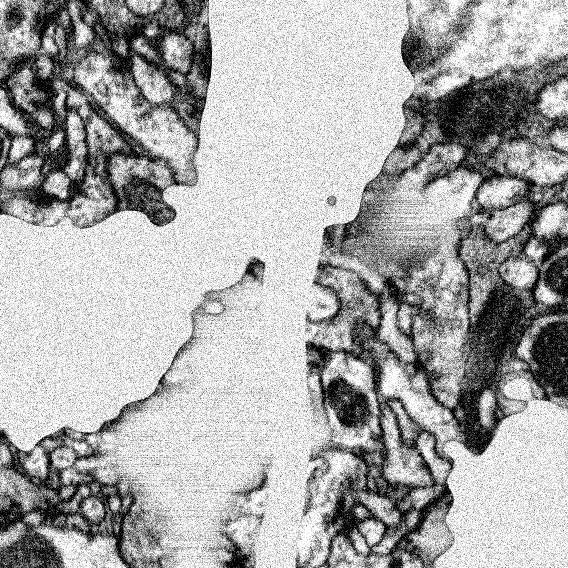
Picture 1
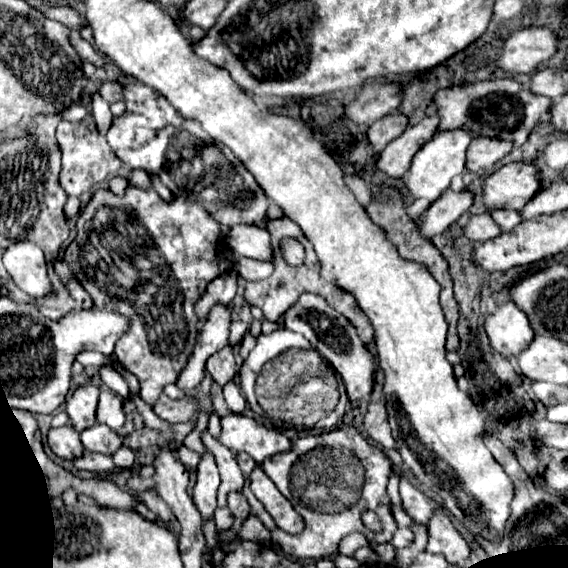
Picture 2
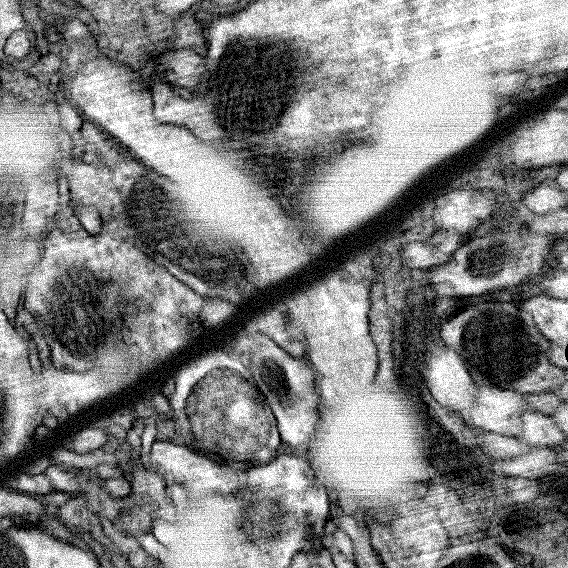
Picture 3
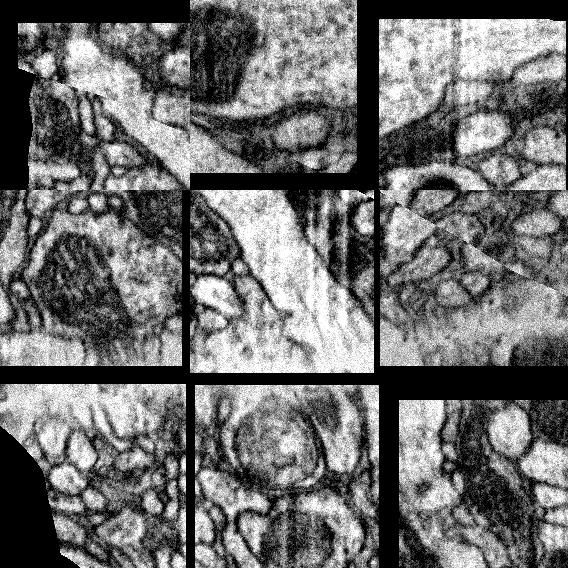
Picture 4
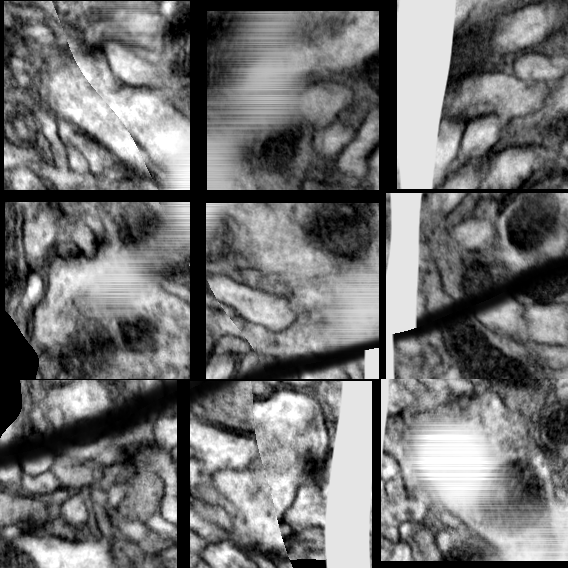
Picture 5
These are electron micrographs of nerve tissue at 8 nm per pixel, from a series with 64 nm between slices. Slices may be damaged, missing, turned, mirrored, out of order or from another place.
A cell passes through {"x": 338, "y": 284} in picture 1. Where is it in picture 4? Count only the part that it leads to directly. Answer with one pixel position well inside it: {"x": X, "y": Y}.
{"x": 258, "y": 336}

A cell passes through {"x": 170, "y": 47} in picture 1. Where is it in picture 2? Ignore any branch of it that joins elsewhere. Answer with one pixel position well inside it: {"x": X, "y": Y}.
{"x": 204, "y": 10}

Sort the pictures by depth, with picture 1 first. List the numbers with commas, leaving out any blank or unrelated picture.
1, 5, 3, 4, 2

